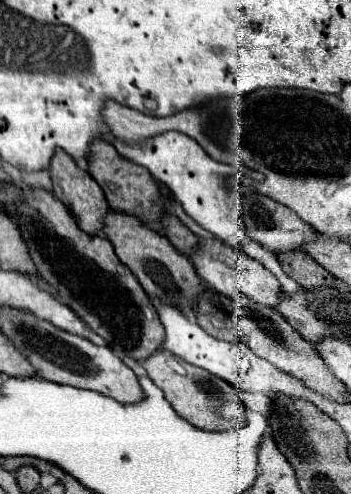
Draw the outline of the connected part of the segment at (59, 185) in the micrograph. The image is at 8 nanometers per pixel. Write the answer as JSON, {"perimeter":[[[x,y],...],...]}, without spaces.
{"perimeter":[[[55,149],[51,165],[49,165],[49,175],[53,181],[53,195],[69,209],[69,213],[73,215],[77,225],[83,231],[87,231],[89,235],[97,235],[97,231],[101,231],[101,227],[103,227],[103,215],[109,211],[107,199],[105,199],[101,187],[97,185],[97,181],[87,171],[79,169],[77,163],[63,149]]]}

